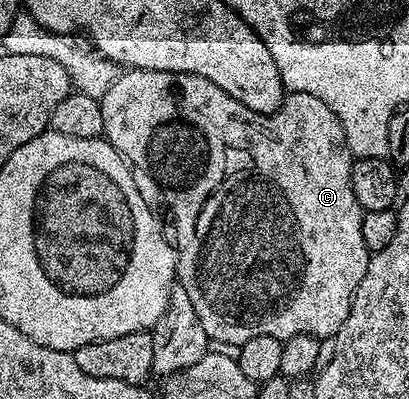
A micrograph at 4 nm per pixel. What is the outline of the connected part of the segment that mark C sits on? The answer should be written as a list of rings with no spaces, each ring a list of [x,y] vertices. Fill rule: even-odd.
[[[128,69],[128,70],[125,70],[125,71],[124,71],[124,72],[123,72],[123,73],[122,73],[122,74],[121,74],[121,75],[120,75],[120,76],[119,76],[119,78],[117,78],[117,79],[116,79],[116,81],[115,81],[115,83],[114,83],[114,85],[113,85],[113,86],[112,86],[112,88],[110,88],[110,90],[109,90],[109,91],[108,91],[108,92],[106,92],[106,94],[105,94],[105,95],[104,95],[104,96],[102,96],[102,98],[101,98],[101,99],[100,99],[100,108],[101,108],[101,109],[102,109],[102,115],[103,115],[103,117],[104,117],[104,129],[105,129],[105,134],[106,134],[106,138],[107,138],[107,140],[108,140],[108,142],[109,142],[109,143],[111,143],[111,144],[112,144],[112,146],[113,146],[113,147],[115,147],[115,148],[116,148],[116,150],[117,150],[117,151],[119,151],[119,152],[120,152],[120,154],[121,154],[121,155],[123,155],[123,156],[124,156],[124,158],[125,158],[125,159],[127,159],[127,160],[129,160],[129,161],[135,161],[135,159],[140,159],[140,158],[142,158],[142,157],[143,157],[143,155],[148,155],[148,159],[149,159],[149,161],[150,161],[150,162],[152,162],[152,167],[153,167],[153,169],[154,169],[154,170],[156,170],[156,175],[157,175],[157,177],[158,177],[158,178],[160,178],[160,179],[161,179],[161,181],[162,181],[162,182],[164,182],[164,183],[165,183],[165,185],[166,185],[166,186],[168,186],[168,187],[169,187],[169,189],[170,189],[170,190],[172,190],[172,191],[177,191],[177,193],[178,193],[178,194],[180,194],[180,195],[184,195],[184,199],[185,199],[185,200],[184,200],[184,199],[176,199],[176,200],[174,200],[174,201],[173,201],[173,203],[172,203],[172,215],[173,215],[173,217],[174,217],[174,218],[176,218],[176,235],[177,235],[177,236],[176,236],[176,235],[175,235],[175,238],[176,238],[176,239],[177,239],[177,240],[178,240],[178,243],[179,243],[179,239],[178,239],[178,238],[180,238],[180,243],[181,243],[181,245],[182,245],[182,246],[184,246],[184,247],[189,247],[189,249],[190,249],[190,250],[192,250],[192,251],[201,251],[201,255],[200,255],[200,295],[201,295],[201,297],[202,297],[202,298],[204,298],[204,303],[205,303],[205,305],[206,305],[206,306],[208,306],[208,312],[207,312],[207,311],[206,311],[206,310],[205,310],[205,311],[204,311],[204,312],[203,312],[203,315],[202,315],[202,322],[203,322],[203,324],[204,324],[204,328],[206,328],[206,330],[207,330],[207,331],[208,331],[208,333],[209,333],[209,336],[211,336],[211,338],[212,338],[212,339],[213,339],[213,340],[216,340],[216,339],[221,339],[221,341],[222,341],[222,342],[224,342],[224,343],[236,343],[236,344],[235,344],[235,345],[242,345],[242,344],[244,344],[244,343],[245,343],[245,342],[246,342],[246,341],[250,341],[250,337],[262,337],[262,336],[263,336],[263,335],[269,335],[269,336],[270,336],[270,337],[278,337],[278,338],[279,338],[279,339],[283,339],[283,340],[285,340],[285,341],[287,341],[287,340],[289,340],[289,339],[293,339],[293,337],[294,337],[294,336],[295,336],[295,335],[314,335],[314,336],[317,336],[317,337],[325,337],[325,336],[324,336],[324,335],[332,335],[332,334],[334,334],[334,333],[335,333],[335,331],[336,331],[336,330],[338,330],[338,329],[339,329],[339,327],[340,327],[340,326],[342,326],[342,325],[343,325],[343,323],[344,323],[344,322],[346,322],[346,321],[347,321],[347,319],[348,319],[348,314],[350,314],[350,313],[351,313],[351,311],[352,311],[352,302],[354,302],[354,301],[355,301],[355,299],[356,299],[356,290],[358,290],[358,289],[359,289],[359,287],[361,287],[361,288],[363,288],[363,287],[364,287],[364,286],[365,286],[365,283],[366,283],[366,280],[367,280],[367,279],[368,279],[368,278],[369,278],[369,275],[370,275],[370,252],[369,252],[369,249],[368,249],[368,241],[367,241],[367,238],[366,238],[366,212],[365,212],[365,210],[364,210],[364,205],[363,205],[363,203],[361,203],[361,202],[360,202],[360,197],[359,197],[359,195],[357,195],[357,193],[356,193],[356,186],[355,186],[355,184],[354,184],[354,183],[353,183],[353,179],[352,179],[352,172],[353,172],[353,168],[354,168],[354,152],[353,152],[353,150],[352,150],[352,144],[351,144],[351,143],[349,143],[349,142],[348,142],[348,132],[347,132],[347,131],[345,131],[345,130],[344,130],[344,124],[343,124],[343,123],[341,123],[341,121],[340,121],[340,118],[338,118],[338,117],[337,117],[337,115],[336,115],[336,114],[334,114],[334,112],[333,112],[333,111],[332,111],[332,110],[331,110],[331,109],[330,109],[330,105],[326,105],[326,101],[322,101],[322,100],[321,100],[321,99],[319,99],[319,98],[318,98],[318,97],[314,97],[314,96],[313,96],[313,95],[311,95],[311,94],[310,94],[310,93],[296,93],[296,94],[293,94],[293,95],[292,95],[292,96],[291,96],[291,98],[289,98],[289,99],[288,99],[288,100],[287,100],[287,103],[286,103],[286,106],[285,106],[285,107],[284,107],[284,108],[283,108],[283,109],[281,109],[281,110],[279,110],[279,111],[277,111],[277,112],[276,112],[276,114],[275,114],[275,115],[263,115],[263,114],[262,114],[262,113],[258,113],[258,112],[257,112],[257,111],[255,111],[255,110],[254,110],[254,109],[250,109],[250,108],[249,108],[249,107],[247,107],[247,106],[246,106],[246,105],[242,105],[242,101],[238,101],[238,100],[237,100],[237,99],[235,99],[235,98],[234,98],[234,97],[230,97],[230,93],[226,93],[226,89],[222,89],[222,88],[221,88],[221,87],[220,87],[220,86],[218,86],[218,85],[217,85],[217,84],[216,84],[216,83],[215,83],[215,82],[214,82],[214,81],[210,81],[210,80],[209,80],[209,79],[207,79],[207,78],[206,78],[206,77],[204,77],[204,76],[202,76],[202,75],[192,75],[192,74],[191,74],[191,73],[189,73],[189,72],[188,72],[188,71],[137,71],[137,70],[135,70],[135,69]]]

